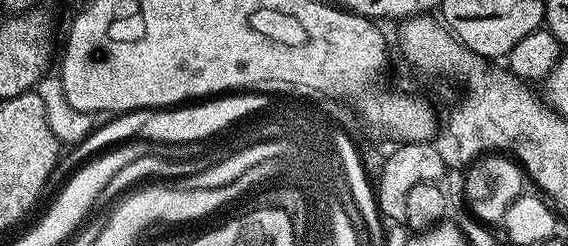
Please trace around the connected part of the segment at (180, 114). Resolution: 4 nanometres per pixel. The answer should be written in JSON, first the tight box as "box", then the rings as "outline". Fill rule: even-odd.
{"box":[55,92,265,180],"outline":[[[229,92],[224,96],[214,97],[212,100],[201,100],[196,104],[182,104],[176,108],[150,108],[148,110],[131,110],[123,114],[116,115],[112,120],[102,125],[100,128],[88,134],[82,142],[77,143],[68,152],[62,153],[57,160],[57,168],[55,171],[56,177],[61,180],[68,179],[69,175],[77,169],[78,166],[85,165],[90,158],[102,153],[106,148],[112,148],[120,143],[128,142],[130,140],[148,140],[150,143],[166,144],[166,143],[184,143],[197,144],[197,135],[209,135],[210,131],[221,130],[228,131],[228,126],[232,122],[237,122],[240,118],[245,118],[248,114],[257,114],[265,106],[265,98],[261,92]]]}

